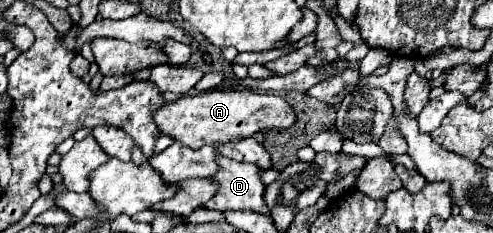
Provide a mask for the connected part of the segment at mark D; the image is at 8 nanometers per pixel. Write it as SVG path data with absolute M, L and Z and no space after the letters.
M216 157L218 171L212 175L212 181L218 185L216 195L204 203L206 209L218 211L256 211L268 215L264 207L264 185L260 181L260 169L248 163L240 163L228 157Z

